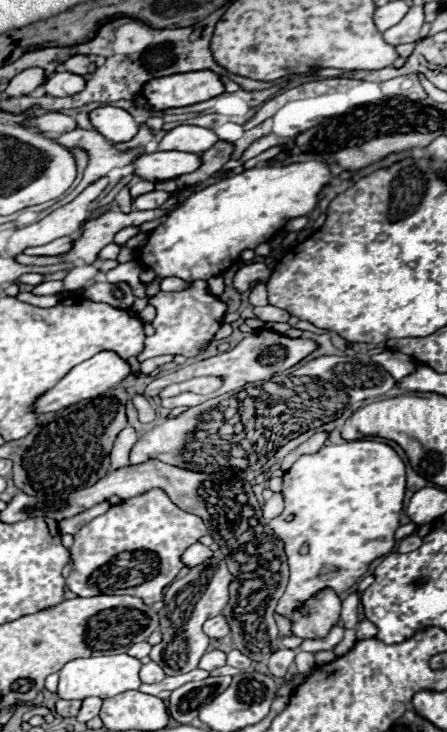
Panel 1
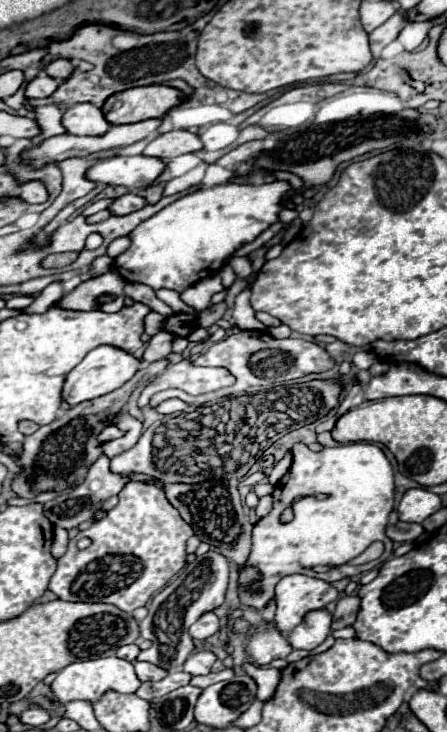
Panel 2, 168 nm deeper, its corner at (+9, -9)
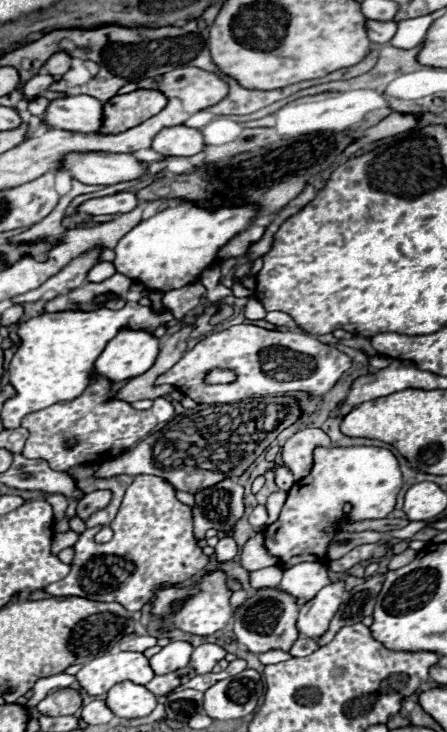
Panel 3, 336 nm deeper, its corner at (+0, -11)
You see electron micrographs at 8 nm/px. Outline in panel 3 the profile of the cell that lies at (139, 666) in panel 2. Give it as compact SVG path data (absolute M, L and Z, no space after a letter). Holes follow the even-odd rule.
M170 642L166 648L162 648L156 656L150 658L150 668L158 676L180 670L190 662L192 650L194 648L188 642Z

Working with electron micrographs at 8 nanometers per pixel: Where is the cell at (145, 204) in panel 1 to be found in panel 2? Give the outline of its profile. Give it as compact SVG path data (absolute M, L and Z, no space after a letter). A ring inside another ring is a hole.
M127 192L127 194L123 194L123 196L119 196L119 198L115 198L111 204L109 204L109 212L111 214L117 214L117 216L125 216L125 214L131 214L131 212L135 212L135 210L139 210L139 208L143 208L147 202L145 202L145 198L141 198L141 196L137 196L137 194L131 194L131 192Z

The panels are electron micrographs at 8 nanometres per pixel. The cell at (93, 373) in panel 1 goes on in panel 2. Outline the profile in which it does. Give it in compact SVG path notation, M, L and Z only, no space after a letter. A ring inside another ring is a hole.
M103 344L103 346L97 346L95 350L91 350L69 374L67 374L67 380L65 380L65 386L63 386L63 398L75 406L79 402L85 402L85 400L93 400L97 396L103 396L107 392L113 392L117 390L119 386L123 386L127 380L133 378L133 374L139 370L139 364L141 360L137 360L133 354L129 354L127 350L121 350L117 346L111 346L111 344Z

